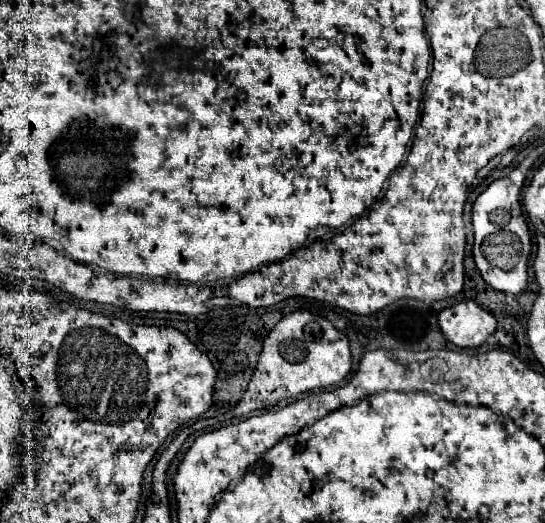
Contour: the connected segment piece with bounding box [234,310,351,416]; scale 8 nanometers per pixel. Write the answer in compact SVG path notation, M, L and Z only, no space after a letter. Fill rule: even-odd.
M297 310L279 320L263 340L257 368L253 372L249 388L234 407L234 416L246 416L249 412L263 410L277 404L281 398L285 400L309 390L327 388L341 382L349 370L351 352L347 336L335 330L333 324L323 316L311 314L307 310Z

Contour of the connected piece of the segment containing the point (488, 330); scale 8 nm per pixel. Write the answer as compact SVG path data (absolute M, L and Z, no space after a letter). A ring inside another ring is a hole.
M473 300L453 304L439 314L443 336L457 348L479 348L497 328L493 314Z

